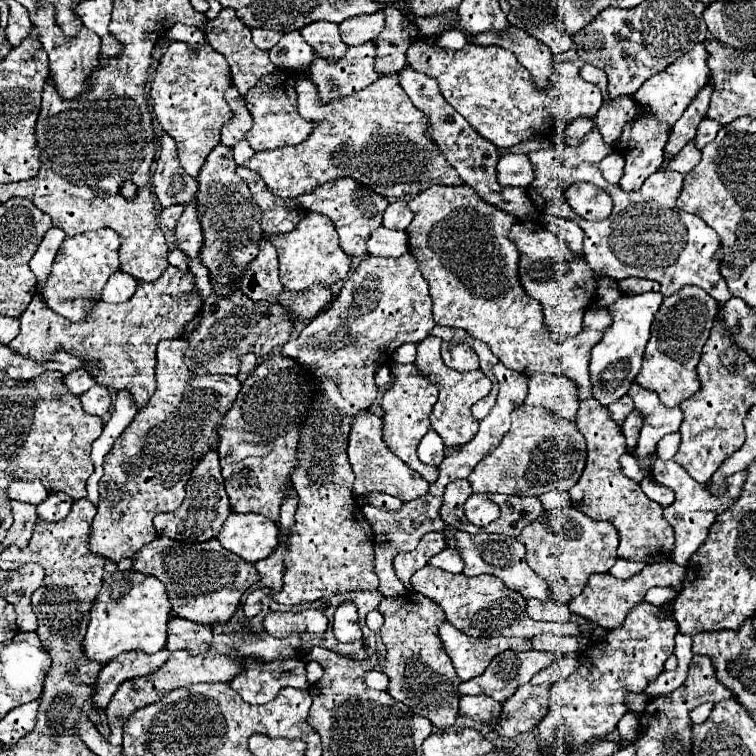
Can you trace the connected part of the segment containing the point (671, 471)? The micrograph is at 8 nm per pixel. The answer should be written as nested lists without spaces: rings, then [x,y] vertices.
[[[657,459],[653,463],[653,469],[651,469],[651,475],[653,479],[659,483],[659,485],[665,485],[669,487],[673,493],[675,493],[675,503],[671,503],[671,507],[665,509],[663,517],[667,519],[667,523],[673,527],[675,531],[675,547],[673,547],[673,555],[671,555],[671,561],[675,561],[677,565],[687,565],[687,561],[691,559],[693,551],[697,551],[697,547],[701,547],[701,543],[705,543],[705,535],[709,531],[709,527],[713,525],[715,521],[715,515],[719,515],[721,511],[725,511],[727,507],[731,507],[731,503],[737,499],[737,495],[741,495],[741,487],[745,483],[745,479],[749,477],[749,471],[739,471],[735,473],[733,477],[729,477],[729,489],[723,497],[717,497],[711,495],[707,489],[707,483],[703,485],[693,480],[687,471],[677,465],[675,461],[661,461]]]

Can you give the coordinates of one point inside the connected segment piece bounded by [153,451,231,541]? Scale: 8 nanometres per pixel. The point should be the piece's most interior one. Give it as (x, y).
(202, 513)

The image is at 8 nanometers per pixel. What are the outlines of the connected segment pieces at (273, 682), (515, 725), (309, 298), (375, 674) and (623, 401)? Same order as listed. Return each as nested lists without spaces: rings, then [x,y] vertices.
[[[285,659],[271,663],[247,661],[245,671],[237,675],[229,685],[243,697],[243,701],[251,705],[271,701],[283,687],[309,689],[305,663],[301,659]]]
[[[521,685],[505,703],[501,723],[495,731],[503,737],[515,737],[535,727],[549,711],[551,685]]]
[[[315,285],[307,291],[283,291],[279,295],[279,303],[291,313],[293,319],[309,319],[321,313],[331,301],[331,287]]]
[[[371,669],[371,671],[367,671],[365,673],[365,679],[363,679],[363,683],[367,685],[367,687],[373,687],[373,689],[387,689],[387,677],[379,671],[379,669]]]
[[[623,395],[621,399],[617,399],[617,403],[611,403],[609,405],[609,411],[613,415],[613,419],[617,421],[617,425],[623,423],[623,419],[633,411],[633,401],[629,395]]]

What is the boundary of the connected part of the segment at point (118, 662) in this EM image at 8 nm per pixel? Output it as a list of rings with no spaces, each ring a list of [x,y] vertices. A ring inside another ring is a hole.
[[[163,647],[161,651],[153,655],[145,655],[143,651],[127,651],[117,655],[113,663],[107,663],[99,677],[97,677],[97,687],[95,687],[95,705],[97,707],[107,707],[111,695],[117,691],[119,683],[125,679],[133,679],[139,675],[149,675],[157,667],[161,667],[169,659],[171,651]]]

